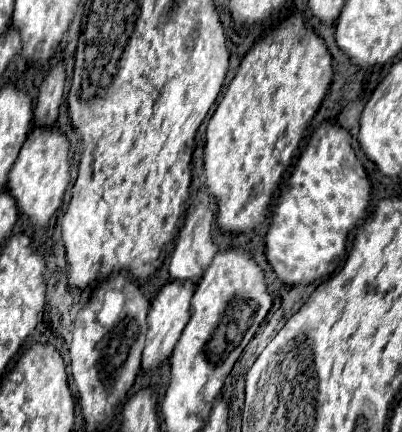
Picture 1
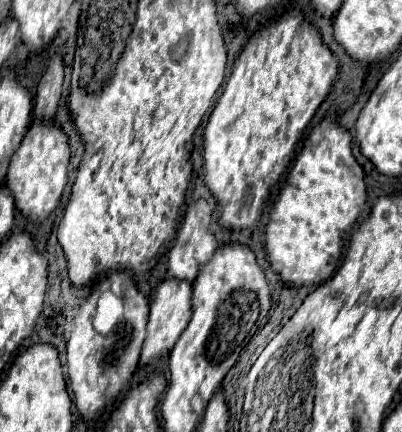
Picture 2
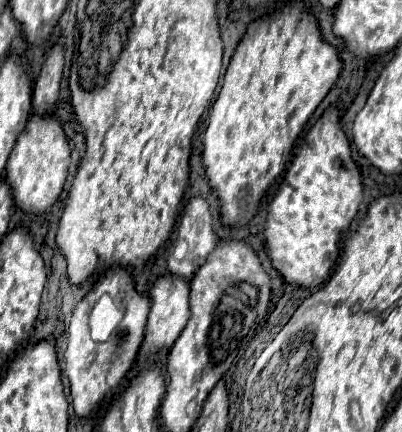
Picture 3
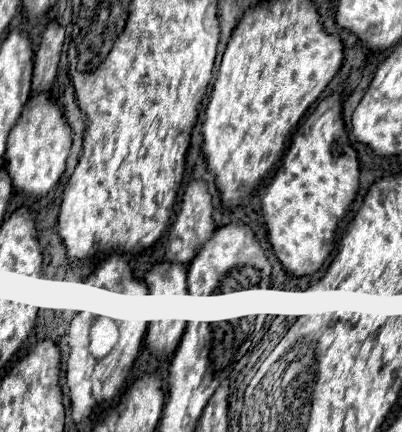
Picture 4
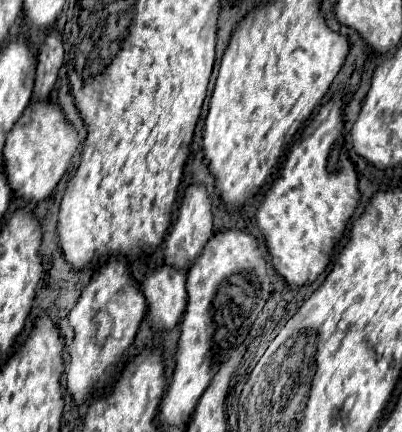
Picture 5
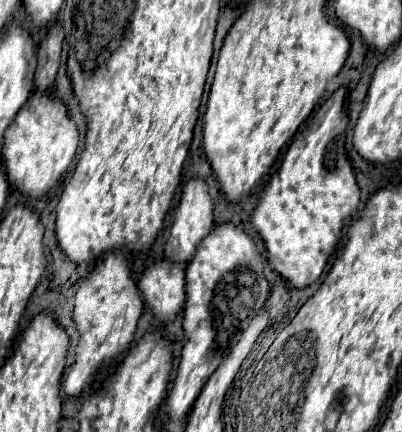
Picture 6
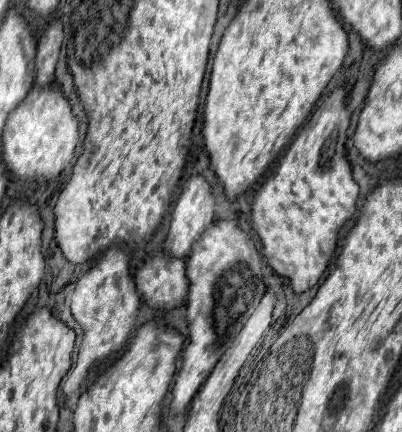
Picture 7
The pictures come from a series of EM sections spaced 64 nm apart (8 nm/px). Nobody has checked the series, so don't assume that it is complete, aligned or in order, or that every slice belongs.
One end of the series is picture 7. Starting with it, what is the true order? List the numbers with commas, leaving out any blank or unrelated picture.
7, 6, 5, 4, 3, 2, 1

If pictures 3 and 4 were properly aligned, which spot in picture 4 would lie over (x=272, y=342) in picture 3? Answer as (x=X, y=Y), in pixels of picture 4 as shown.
(x=272, y=351)

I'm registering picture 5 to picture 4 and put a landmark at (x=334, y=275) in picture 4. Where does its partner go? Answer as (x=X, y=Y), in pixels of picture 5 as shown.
(x=334, y=285)

